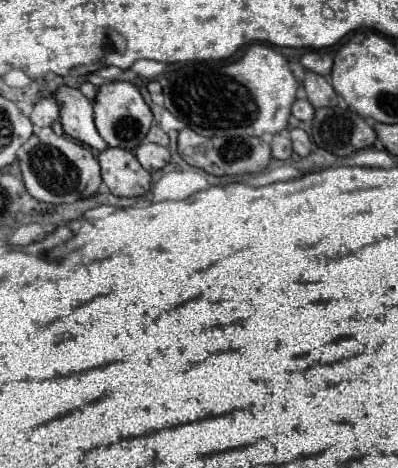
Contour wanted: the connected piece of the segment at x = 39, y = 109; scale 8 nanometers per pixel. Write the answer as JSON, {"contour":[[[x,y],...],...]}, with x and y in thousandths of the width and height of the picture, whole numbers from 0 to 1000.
{"contour":[[[111,207],[101,212],[90,224],[85,224],[85,237],[75,246],[75,259],[90,267],[90,271],[116,271],[116,267],[131,267],[141,254],[146,254],[151,237],[146,237],[146,220],[131,212],[131,207]]]}

